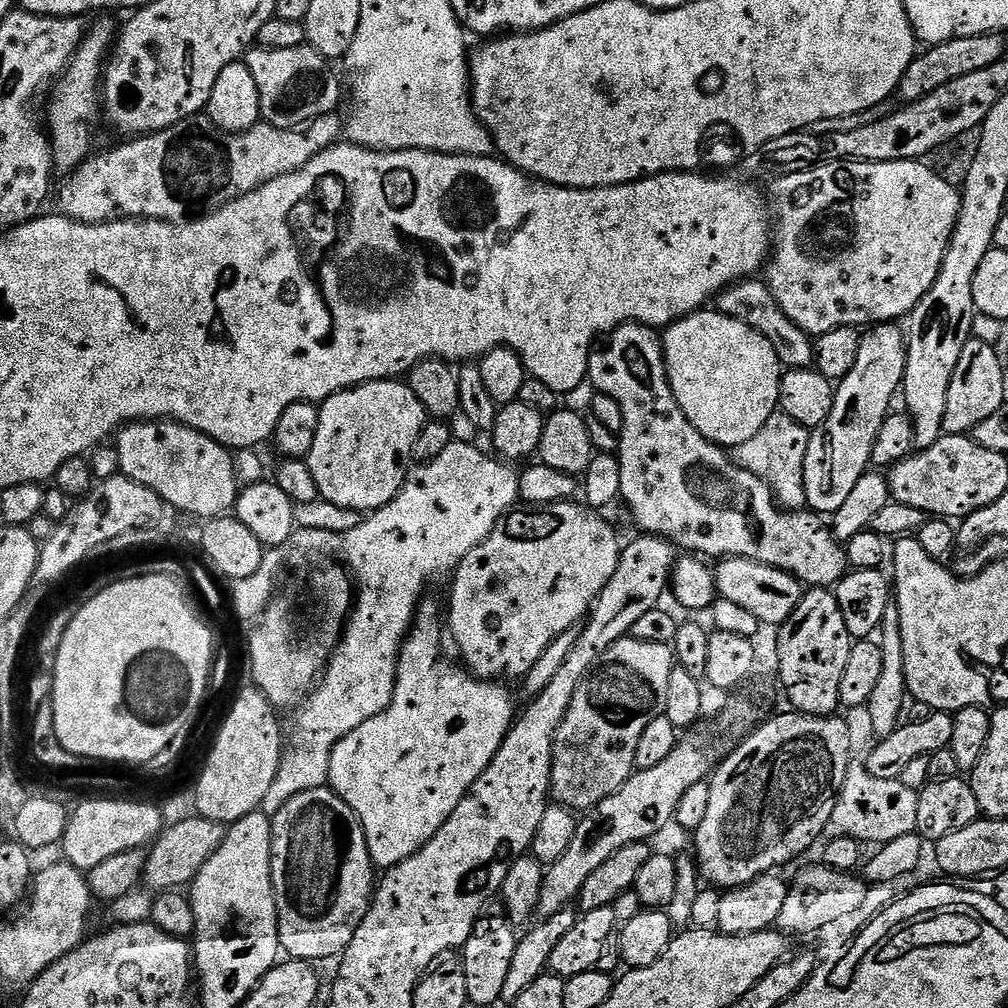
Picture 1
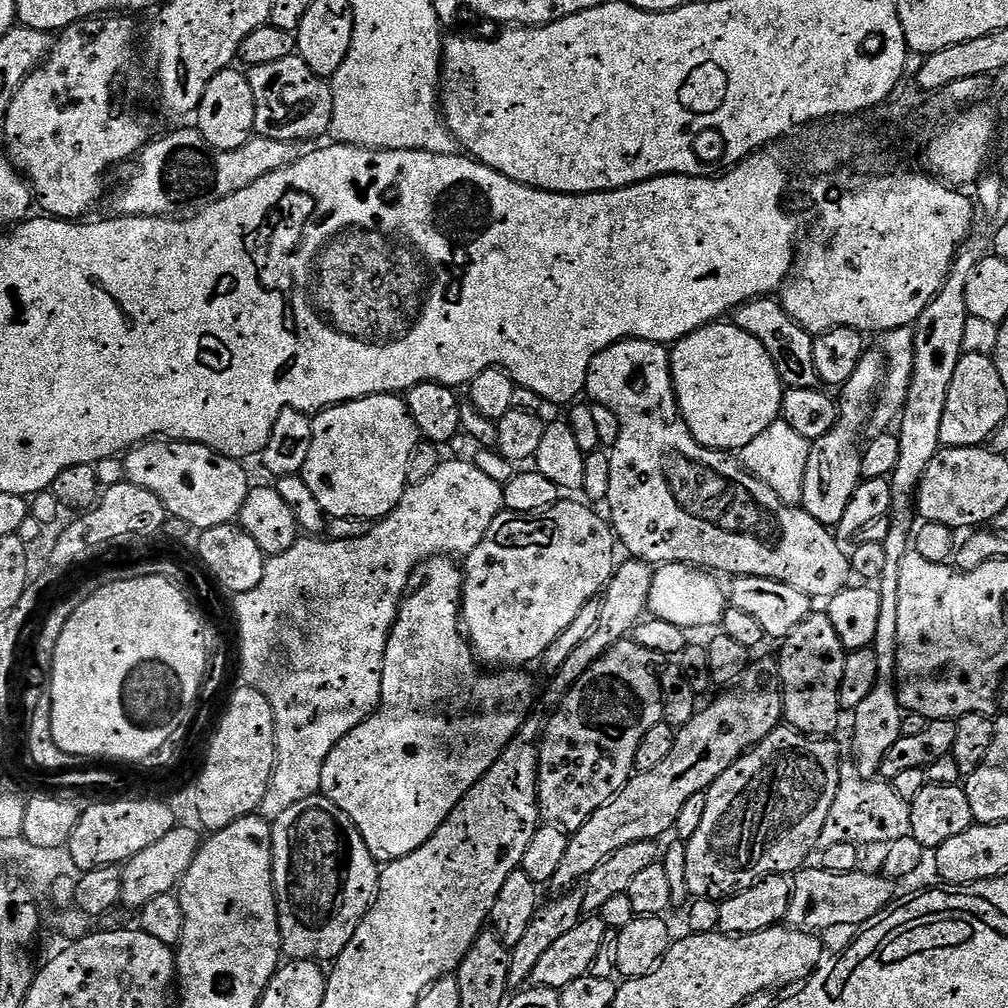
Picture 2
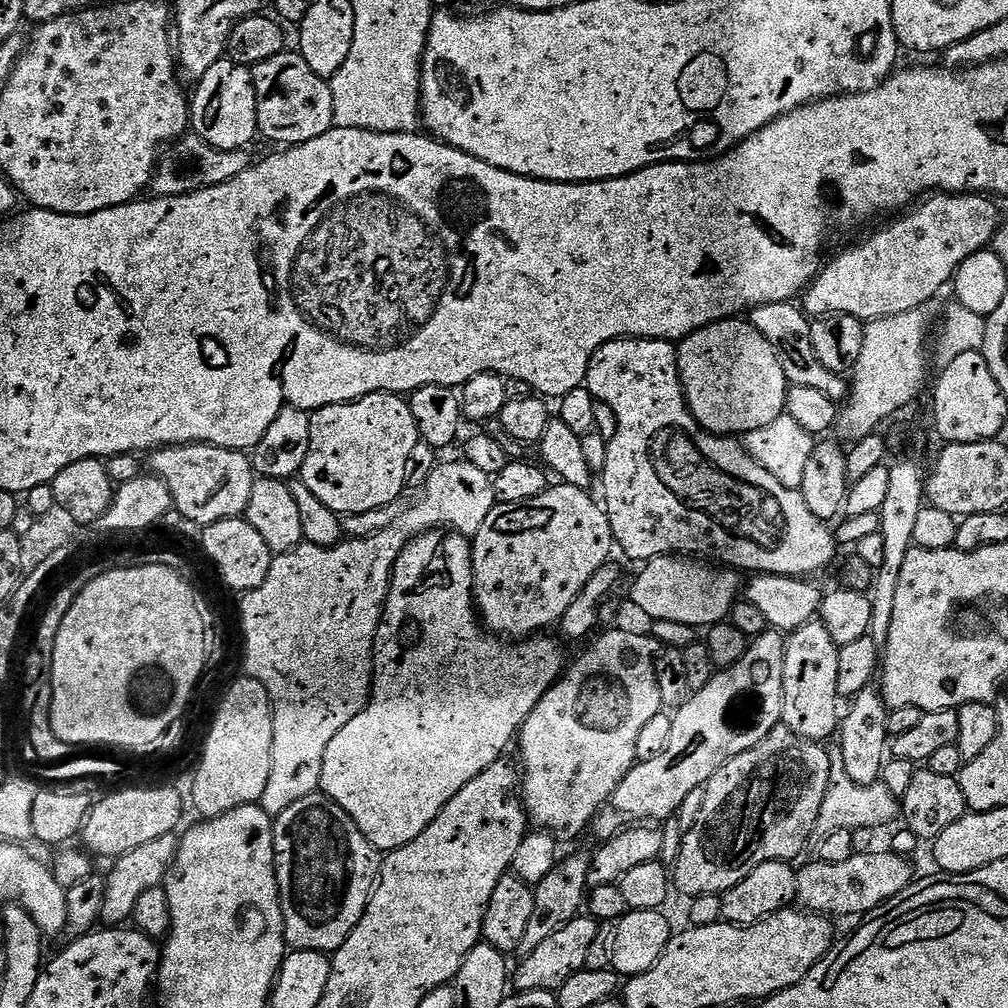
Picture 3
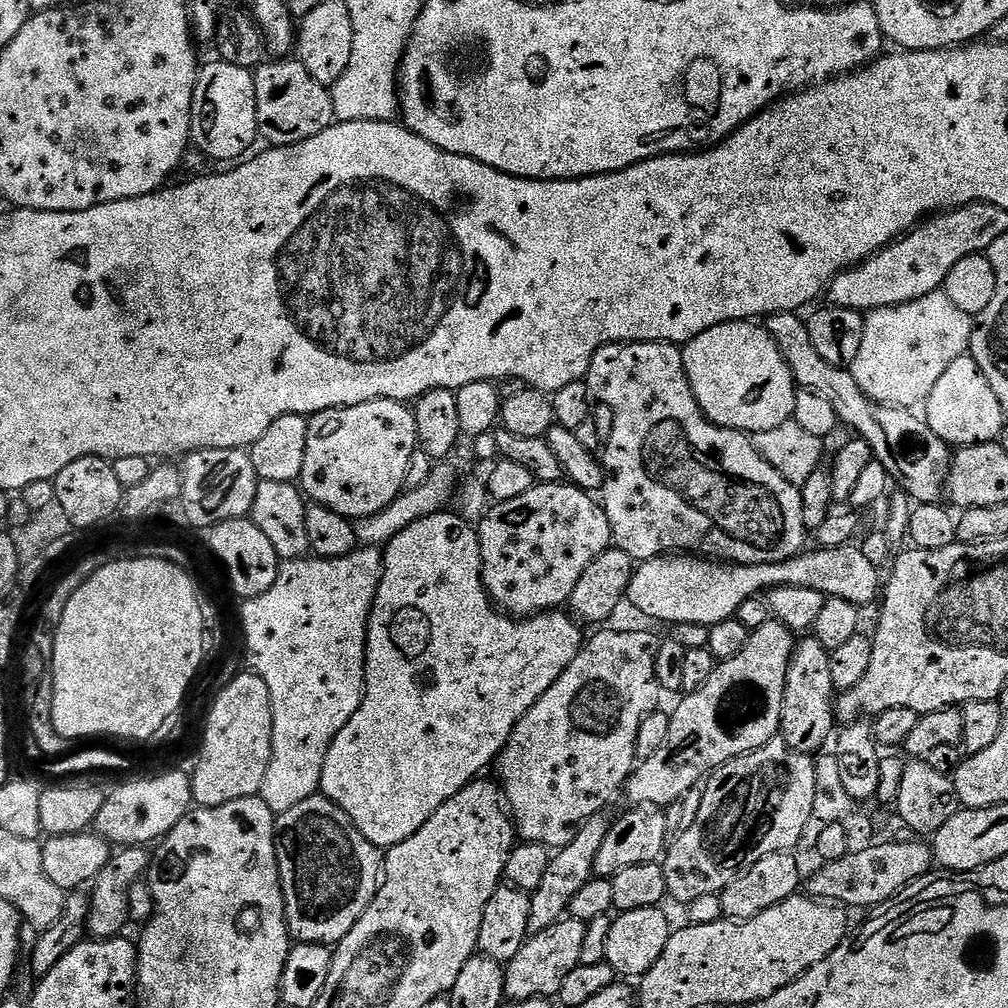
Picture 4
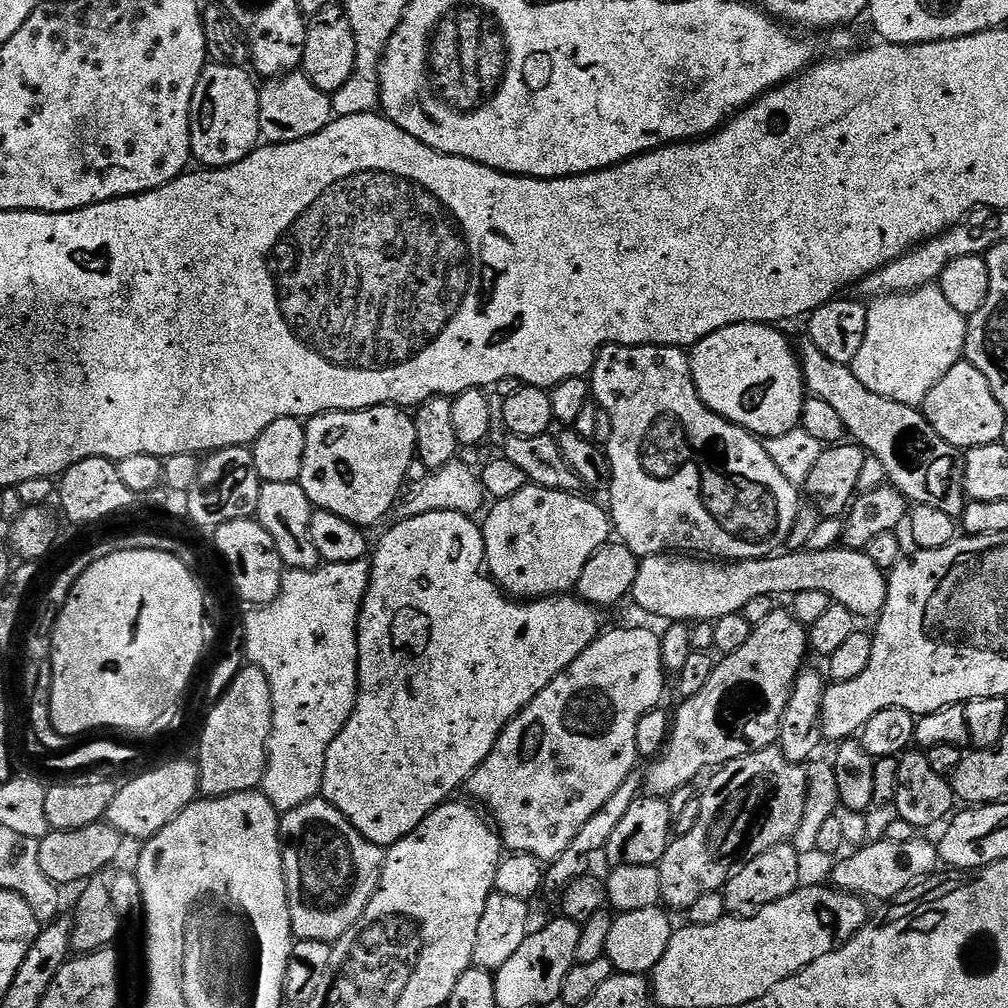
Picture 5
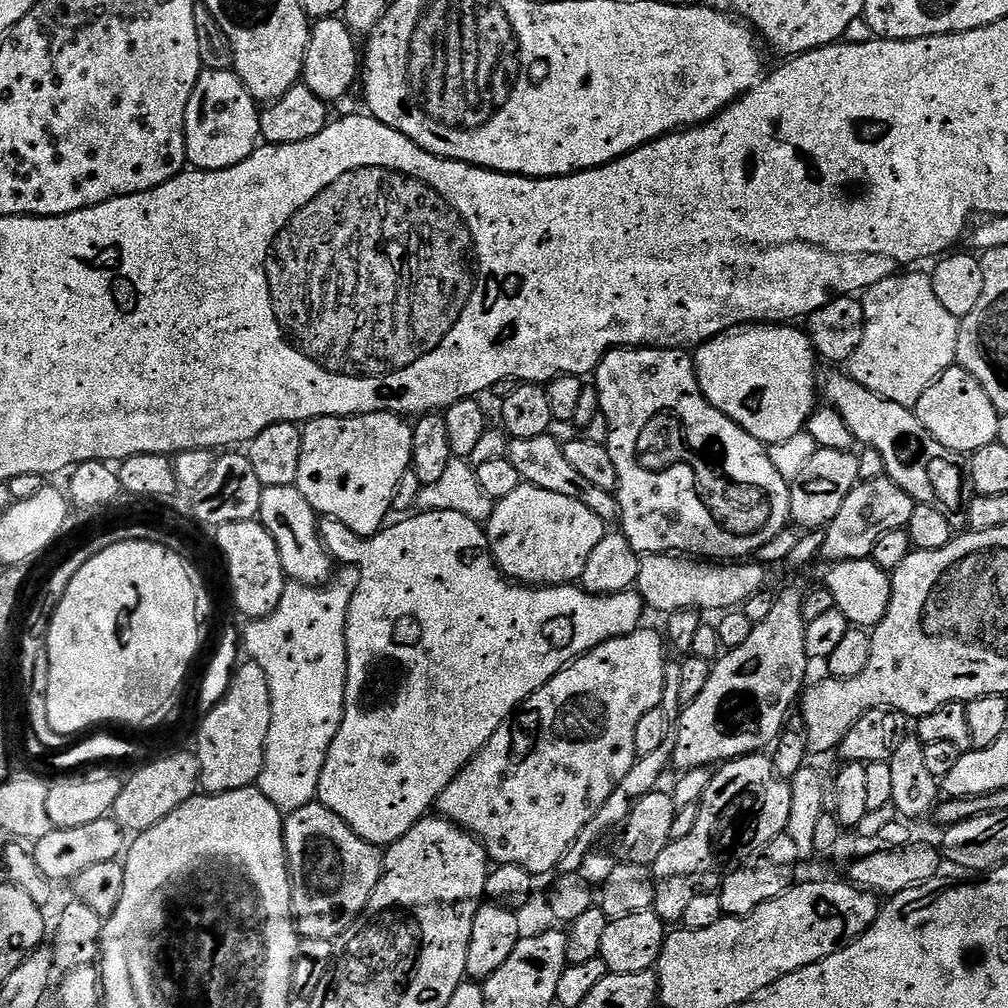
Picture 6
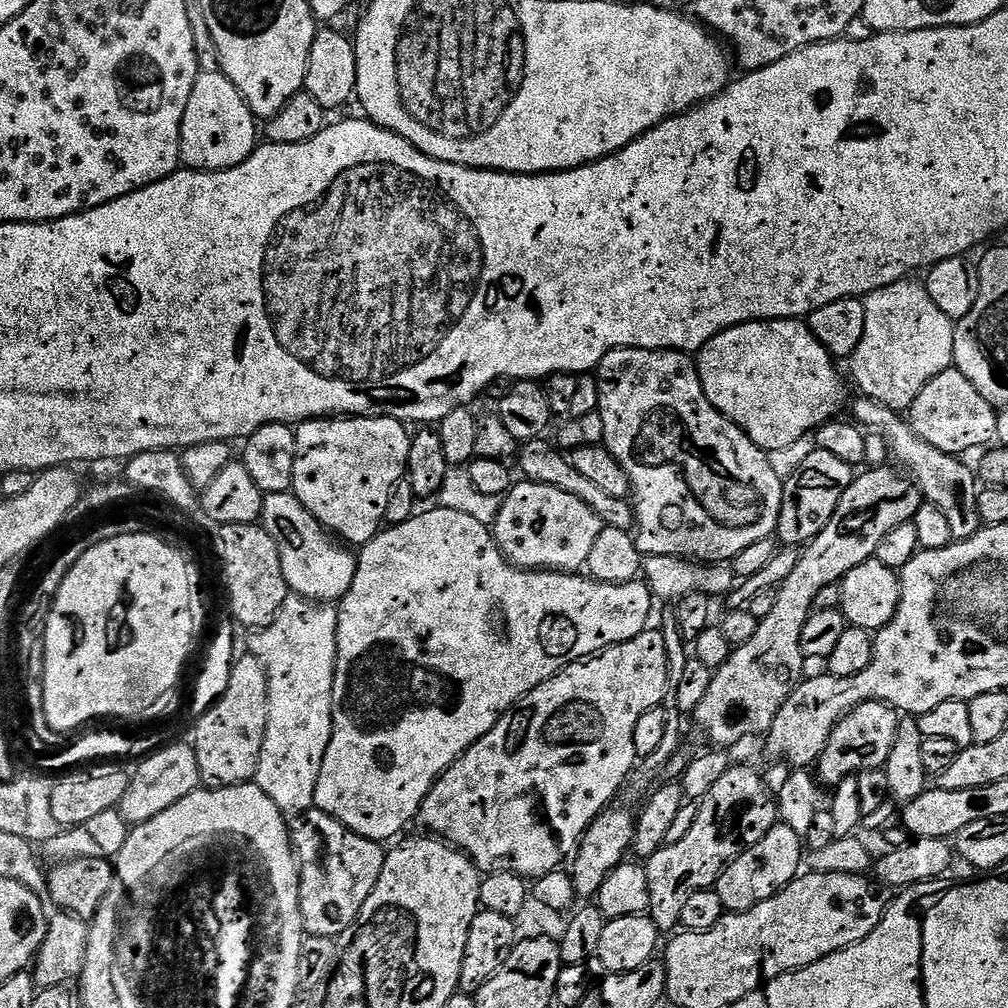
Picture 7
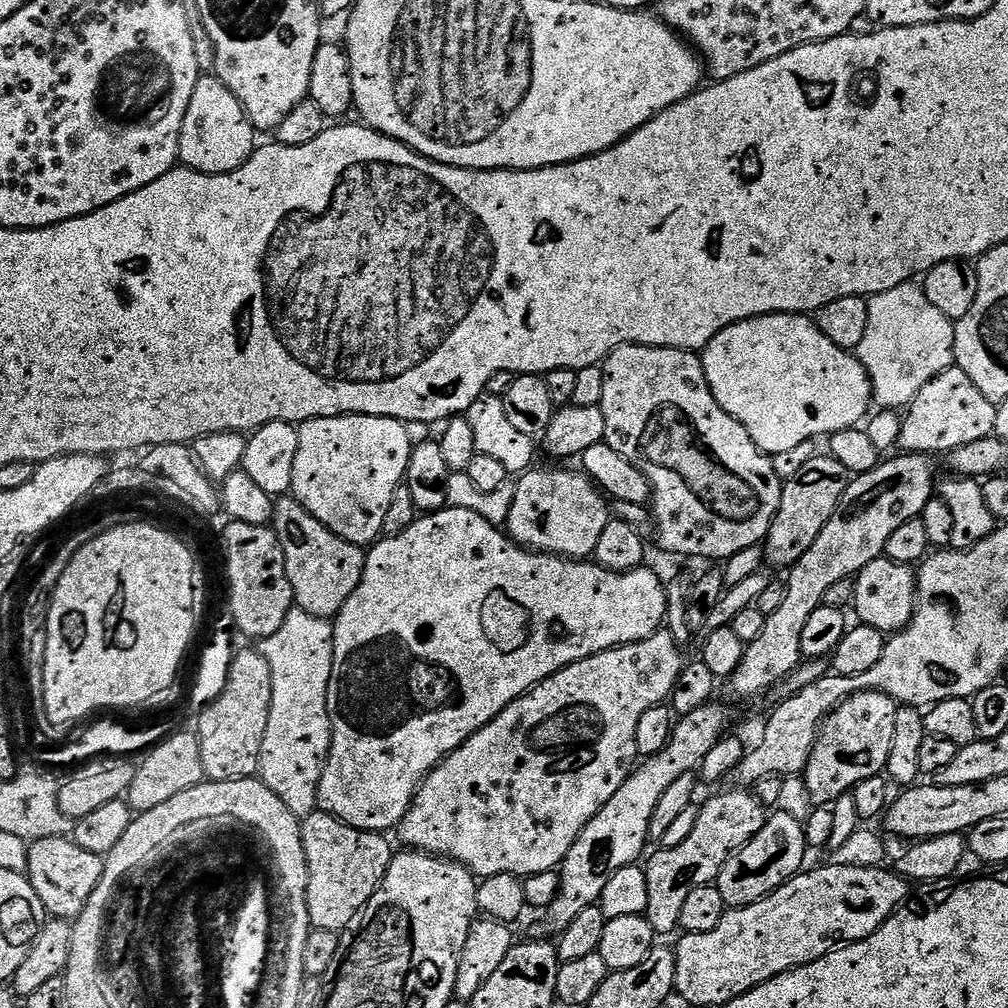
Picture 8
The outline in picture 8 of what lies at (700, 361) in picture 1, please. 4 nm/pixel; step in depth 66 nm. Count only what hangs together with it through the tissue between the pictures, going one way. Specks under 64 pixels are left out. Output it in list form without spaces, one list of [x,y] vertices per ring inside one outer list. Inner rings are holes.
[[[775,312],[769,316],[755,316],[749,320],[739,320],[737,324],[726,326],[704,347],[702,359],[704,361],[704,377],[718,402],[718,406],[722,406],[722,410],[726,410],[726,414],[730,414],[730,418],[734,418],[744,427],[746,434],[750,434],[750,438],[759,446],[761,452],[771,457],[782,454],[786,450],[794,450],[794,446],[802,446],[802,442],[806,442],[810,438],[818,438],[819,436],[829,438],[836,432],[863,425],[869,415],[868,407],[872,408],[874,404],[870,374],[858,356],[849,349],[834,346],[834,342],[830,342],[830,338],[826,338],[826,334],[822,334],[815,319],[808,314]]]

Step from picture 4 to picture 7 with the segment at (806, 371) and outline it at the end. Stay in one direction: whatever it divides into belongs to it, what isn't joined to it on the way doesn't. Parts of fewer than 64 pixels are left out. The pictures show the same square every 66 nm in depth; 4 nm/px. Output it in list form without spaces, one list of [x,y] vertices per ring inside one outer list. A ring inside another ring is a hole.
[[[860,398],[856,405],[851,405],[855,423],[860,426],[868,425],[873,432],[880,432],[888,440],[888,447],[897,465],[903,466],[910,473],[920,488],[920,495],[927,503],[936,504],[946,514],[950,522],[953,541],[965,540],[974,533],[979,532],[982,521],[979,514],[978,476],[963,464],[960,456],[951,456],[938,446],[930,446],[913,430],[911,423],[899,411],[888,409],[876,400]],[[904,418],[904,420],[903,420]],[[900,463],[900,464],[899,464]],[[908,468],[909,469],[908,469]],[[912,471],[912,472],[911,472]]]

